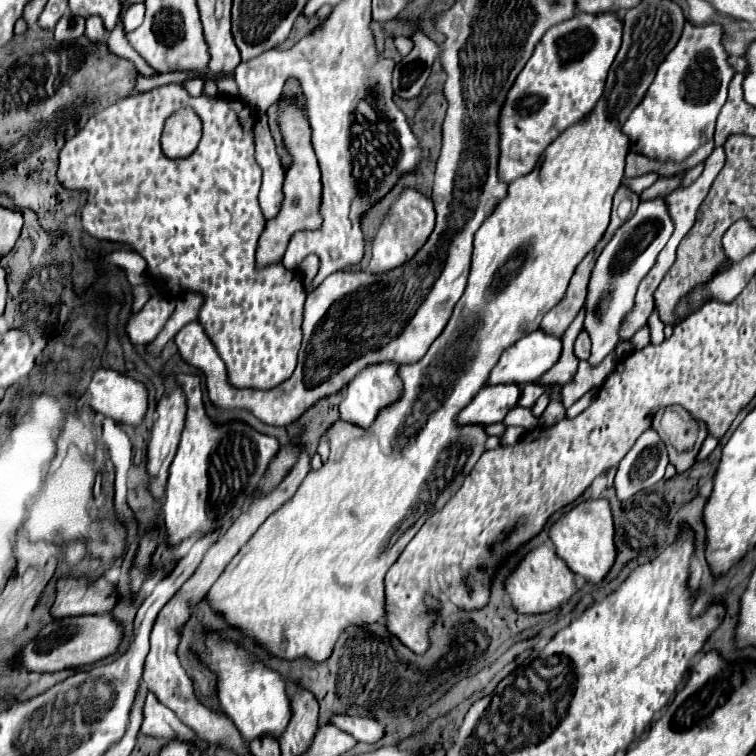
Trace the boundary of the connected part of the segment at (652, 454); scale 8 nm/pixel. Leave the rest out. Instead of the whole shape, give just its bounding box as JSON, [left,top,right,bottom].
[615,428,667,502]

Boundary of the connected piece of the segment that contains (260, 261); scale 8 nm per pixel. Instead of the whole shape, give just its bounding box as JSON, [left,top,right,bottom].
[257,98,321,266]

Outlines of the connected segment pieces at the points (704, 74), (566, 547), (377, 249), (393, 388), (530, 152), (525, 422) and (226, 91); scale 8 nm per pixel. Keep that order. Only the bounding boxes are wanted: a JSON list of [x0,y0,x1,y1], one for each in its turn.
[[623,22,735,160],[551,500,617,584],[369,190,435,272],[339,364,403,428],[499,12,623,182],[503,406,539,430],[217,78,237,96]]

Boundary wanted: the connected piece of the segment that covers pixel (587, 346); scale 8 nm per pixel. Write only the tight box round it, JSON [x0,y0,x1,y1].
[575,332,591,360]

